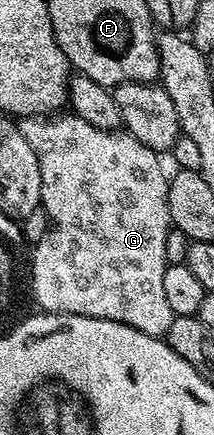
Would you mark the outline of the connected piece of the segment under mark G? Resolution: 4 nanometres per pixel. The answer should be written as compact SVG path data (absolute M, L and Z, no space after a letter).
M72 112L24 118L18 122L18 130L28 140L32 152L36 152L36 160L40 164L40 180L42 181L41 209L46 211L52 227L33 247L34 263L30 266L30 286L34 289L35 300L38 301L37 309L47 314L75 314L100 320L112 320L136 328L153 338L165 339L168 328L173 324L175 317L172 308L168 308L168 299L164 297L164 272L167 268L165 240L168 239L172 223L168 212L168 174L167 171L162 171L163 159L155 150L140 144L140 140L136 140L121 129L92 128L92 124L88 124L88 120L80 120Z

